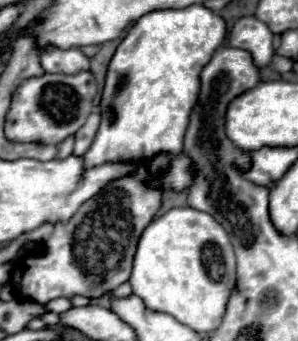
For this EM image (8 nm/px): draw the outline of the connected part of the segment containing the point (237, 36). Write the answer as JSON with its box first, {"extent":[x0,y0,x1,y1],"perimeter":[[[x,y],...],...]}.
{"extent":[228,16,274,68],"perimeter":[[[244,16],[234,24],[228,36],[228,46],[248,50],[256,68],[268,66],[274,56],[272,32],[256,16]]]}

